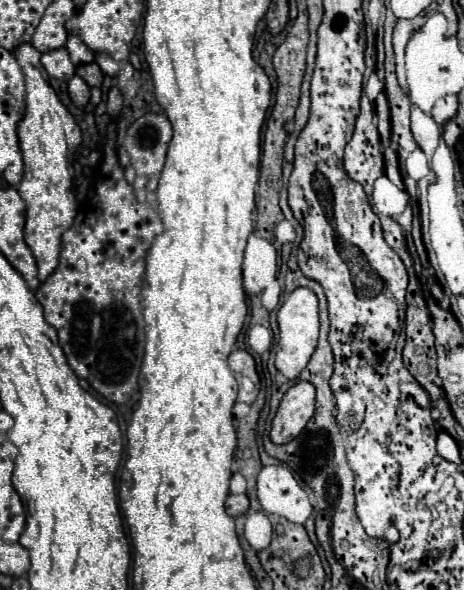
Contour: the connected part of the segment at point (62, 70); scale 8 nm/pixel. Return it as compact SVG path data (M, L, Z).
M58 48L58 50L50 50L50 52L42 54L42 64L44 64L46 72L56 80L68 82L76 74L76 66L72 64L66 48Z

